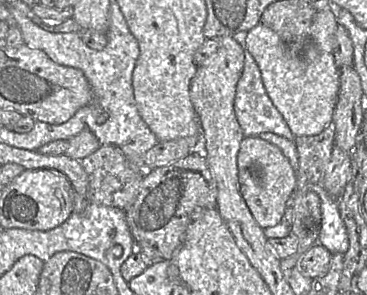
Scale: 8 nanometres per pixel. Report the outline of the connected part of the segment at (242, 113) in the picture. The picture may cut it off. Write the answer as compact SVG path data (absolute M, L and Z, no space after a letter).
M240 31L233 35L233 38L242 46L245 53L244 67L236 88L234 109L236 118L241 126L245 137L258 137L262 133L273 133L293 140L289 126L281 113L274 106L264 87L260 69L253 56L246 49L246 37L248 32Z

